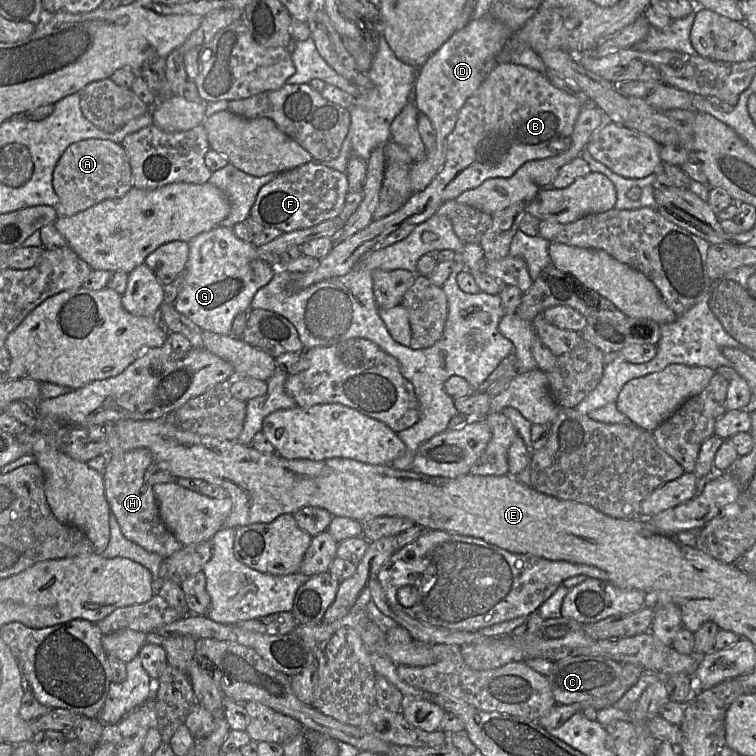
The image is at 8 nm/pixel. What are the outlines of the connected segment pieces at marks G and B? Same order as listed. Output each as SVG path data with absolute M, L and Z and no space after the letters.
M217 226L203 232L189 241L189 258L184 270L184 282L174 302L175 309L188 317L203 331L221 335L230 335L234 318L243 311L251 310L255 293L267 285L276 270L257 255L257 247L239 239L233 228Z
M498 61L459 111L455 128L447 136L445 163L432 182L423 191L412 193L396 212L373 219L366 228L350 238L336 242L314 270L290 273L287 292L297 293L316 283L346 275L362 256L401 226L426 221L444 203L455 200L487 179L509 178L527 161L561 154L572 141L574 125L584 106L581 98L552 85L544 73L508 61Z

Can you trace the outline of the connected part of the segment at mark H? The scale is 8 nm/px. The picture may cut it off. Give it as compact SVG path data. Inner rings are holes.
M138 448L126 452L112 452L107 456L108 462L102 474L105 496L122 534L128 540L164 559L181 550L183 545L162 521L155 494L145 481L146 471L154 463L151 452L145 448Z

